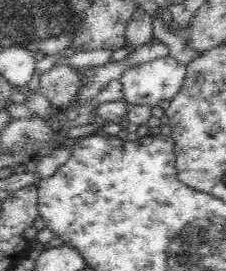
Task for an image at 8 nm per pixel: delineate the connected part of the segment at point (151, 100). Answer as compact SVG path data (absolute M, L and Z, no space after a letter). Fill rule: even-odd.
M169 55L139 64L125 71L120 79L123 99L130 107L158 106L161 101L171 101L180 93L185 77L186 65Z

